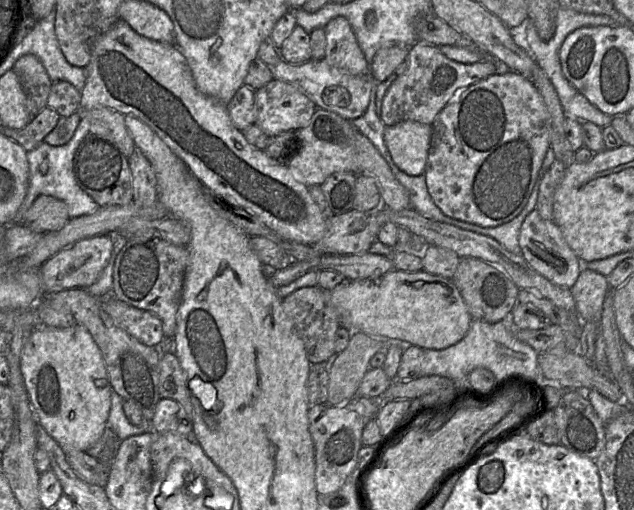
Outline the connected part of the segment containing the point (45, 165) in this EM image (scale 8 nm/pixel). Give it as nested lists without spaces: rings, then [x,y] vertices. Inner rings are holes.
[[[86,114],[82,116],[73,137],[65,145],[51,146],[43,141],[35,149],[27,152],[29,186],[18,210],[16,223],[22,222],[23,216],[39,195],[50,195],[65,202],[71,219],[92,214],[100,208],[93,198],[78,185],[74,175],[73,161],[76,150],[89,132],[90,119]]]

